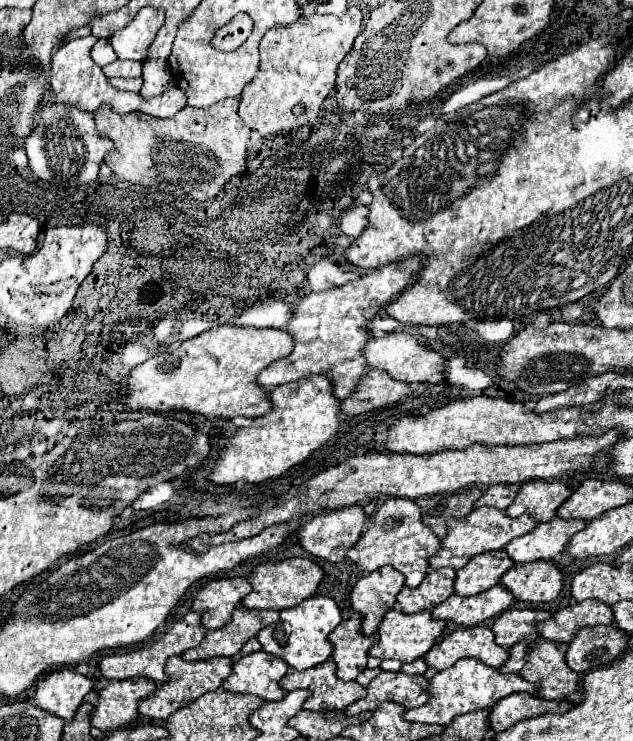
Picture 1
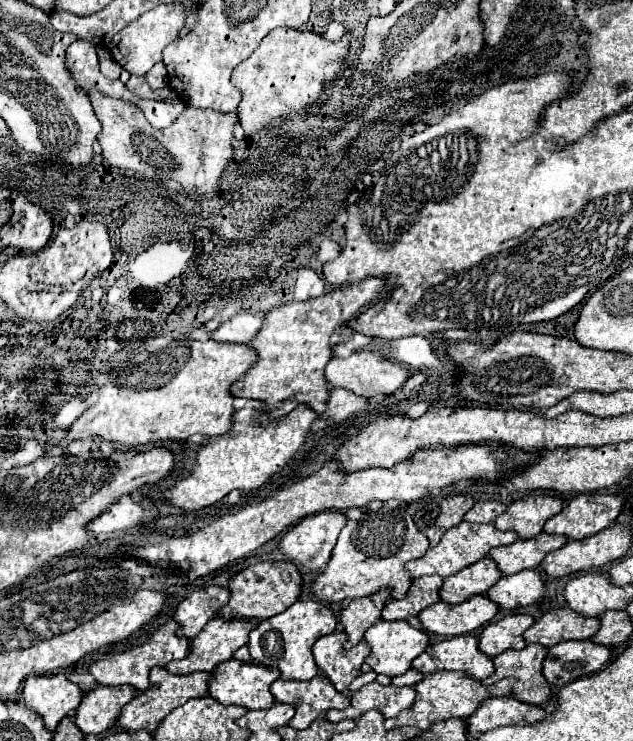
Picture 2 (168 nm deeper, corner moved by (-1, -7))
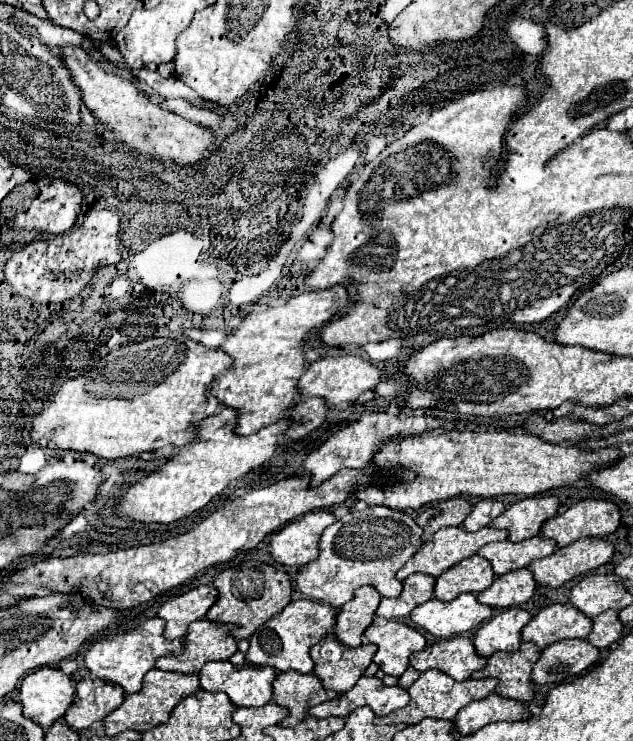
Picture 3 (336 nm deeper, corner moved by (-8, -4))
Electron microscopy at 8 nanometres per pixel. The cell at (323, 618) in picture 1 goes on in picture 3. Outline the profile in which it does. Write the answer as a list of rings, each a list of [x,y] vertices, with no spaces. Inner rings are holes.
[[[297,600],[287,604],[279,616],[269,618],[257,632],[249,638],[249,650],[245,654],[249,664],[255,666],[271,666],[275,670],[297,670],[301,674],[309,674],[313,670],[313,660],[309,656],[309,648],[331,634],[335,628],[335,610],[321,602],[313,600]]]

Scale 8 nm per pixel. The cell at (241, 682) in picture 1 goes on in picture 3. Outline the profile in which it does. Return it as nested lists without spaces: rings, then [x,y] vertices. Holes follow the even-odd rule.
[[[209,662],[199,670],[199,684],[207,692],[225,692],[229,700],[241,706],[265,706],[271,702],[273,680],[277,672],[269,666],[251,666],[243,668],[233,666],[231,662]]]

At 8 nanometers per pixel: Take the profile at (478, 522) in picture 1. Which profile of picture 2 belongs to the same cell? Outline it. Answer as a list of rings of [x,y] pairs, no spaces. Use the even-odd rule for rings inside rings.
[[[462,521],[460,525],[448,529],[440,543],[436,547],[430,547],[426,551],[424,557],[420,559],[414,559],[406,565],[406,569],[410,571],[412,577],[424,577],[424,575],[440,575],[440,577],[450,577],[450,575],[456,575],[458,571],[462,571],[464,567],[480,561],[482,557],[488,557],[490,549],[494,547],[500,547],[500,545],[512,545],[514,541],[518,541],[518,533],[516,531],[498,531],[494,527],[494,523],[482,523],[482,525],[476,525],[476,523],[468,523],[468,521]]]

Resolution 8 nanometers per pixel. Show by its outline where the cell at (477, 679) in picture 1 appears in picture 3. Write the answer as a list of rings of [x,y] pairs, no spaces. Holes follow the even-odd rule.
[[[427,670],[423,672],[415,684],[411,684],[409,692],[409,704],[397,712],[391,712],[389,716],[381,716],[375,718],[375,724],[417,724],[423,718],[437,718],[437,720],[453,720],[457,716],[457,712],[467,706],[473,700],[481,700],[487,698],[497,686],[495,678],[479,678],[479,680],[465,680],[465,682],[453,682],[447,674],[437,672],[437,670]]]

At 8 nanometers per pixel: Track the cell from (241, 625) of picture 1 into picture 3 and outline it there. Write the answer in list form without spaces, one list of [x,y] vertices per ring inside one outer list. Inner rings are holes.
[[[197,620],[189,624],[183,652],[177,656],[157,658],[155,668],[163,672],[197,674],[205,662],[229,660],[237,652],[237,640],[229,634],[231,630],[231,624],[213,624],[209,620]]]

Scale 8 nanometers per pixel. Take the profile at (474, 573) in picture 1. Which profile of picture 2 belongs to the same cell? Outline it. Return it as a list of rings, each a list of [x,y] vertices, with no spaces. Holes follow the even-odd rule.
[[[484,557],[474,565],[464,567],[460,573],[446,577],[440,589],[440,597],[446,603],[462,603],[472,595],[484,595],[500,577],[502,573],[498,571],[494,559]]]

